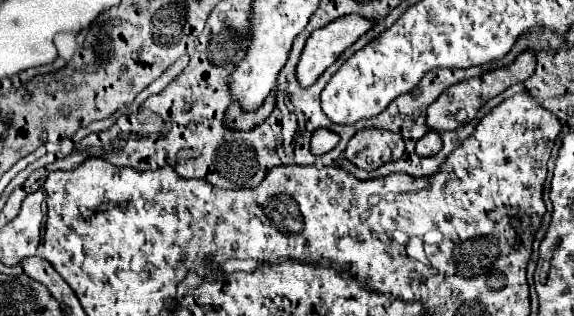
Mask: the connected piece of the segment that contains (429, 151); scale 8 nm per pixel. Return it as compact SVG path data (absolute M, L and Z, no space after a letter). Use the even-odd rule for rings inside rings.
M430 130L428 134L424 134L416 142L416 154L418 156L434 156L434 154L440 152L440 148L442 148L442 138L434 130Z

